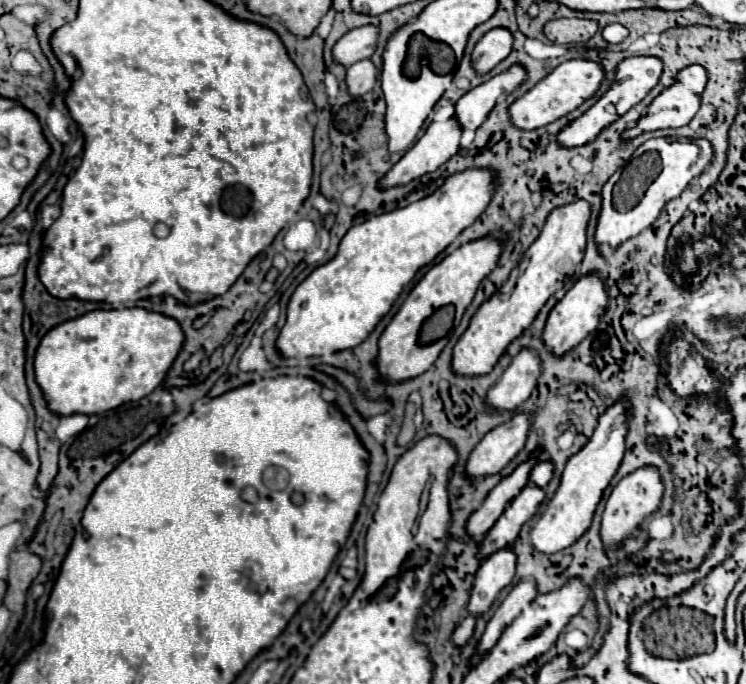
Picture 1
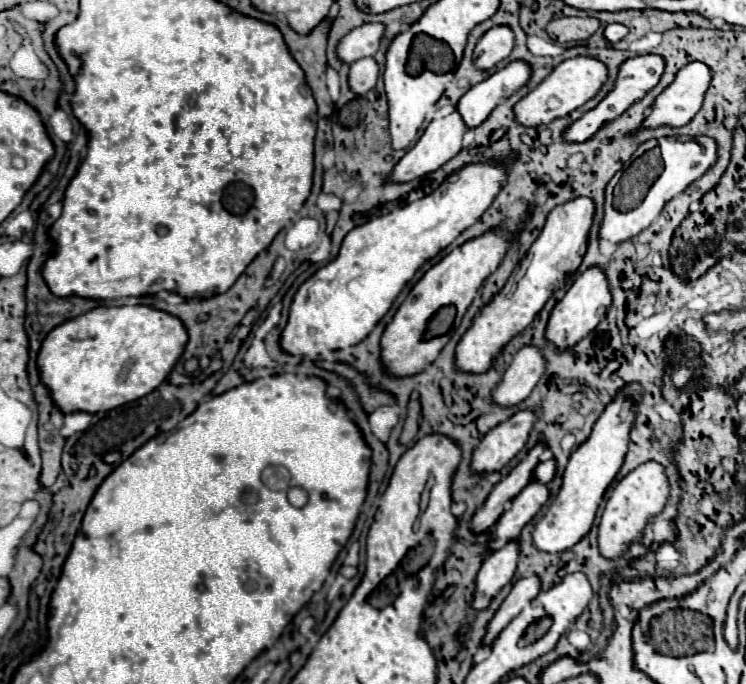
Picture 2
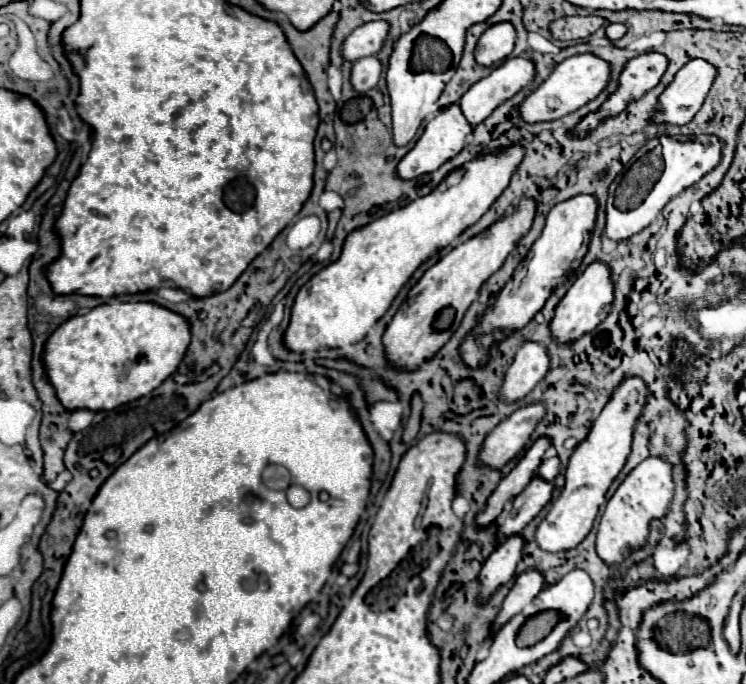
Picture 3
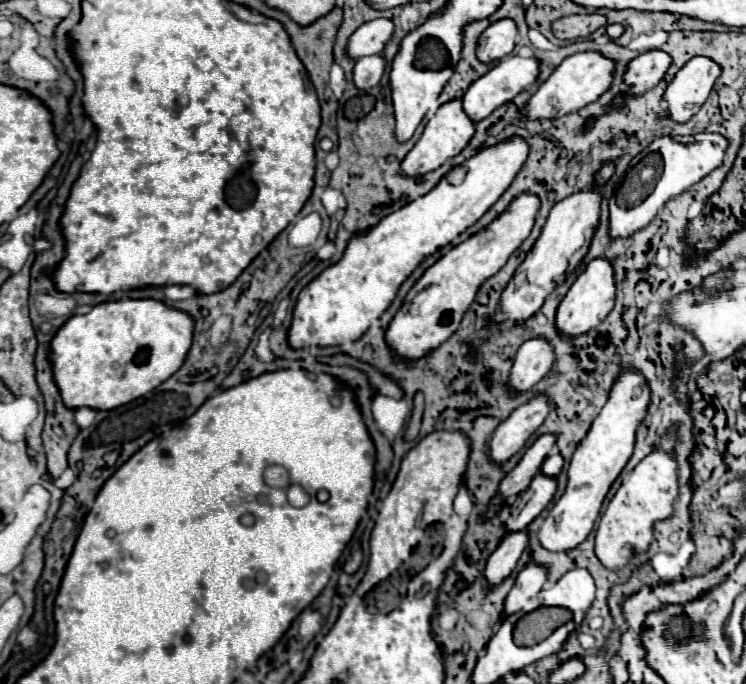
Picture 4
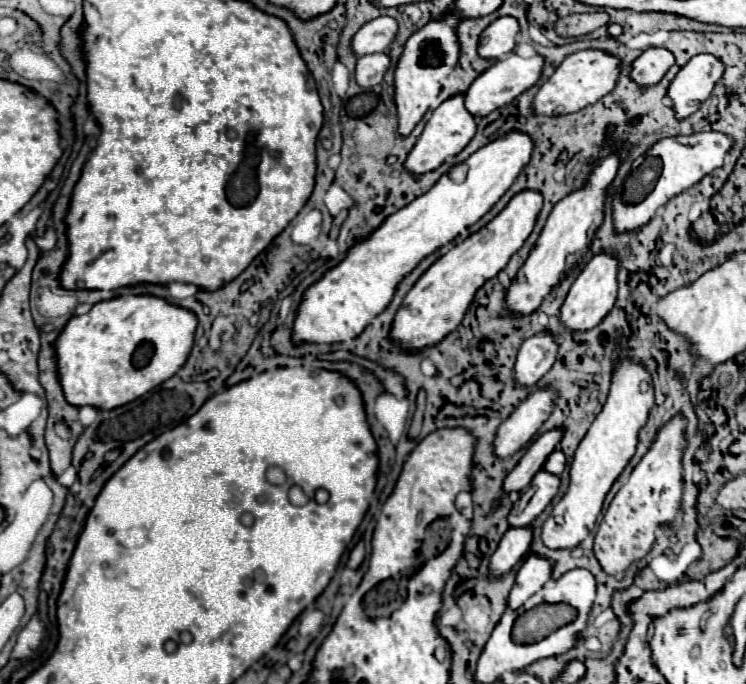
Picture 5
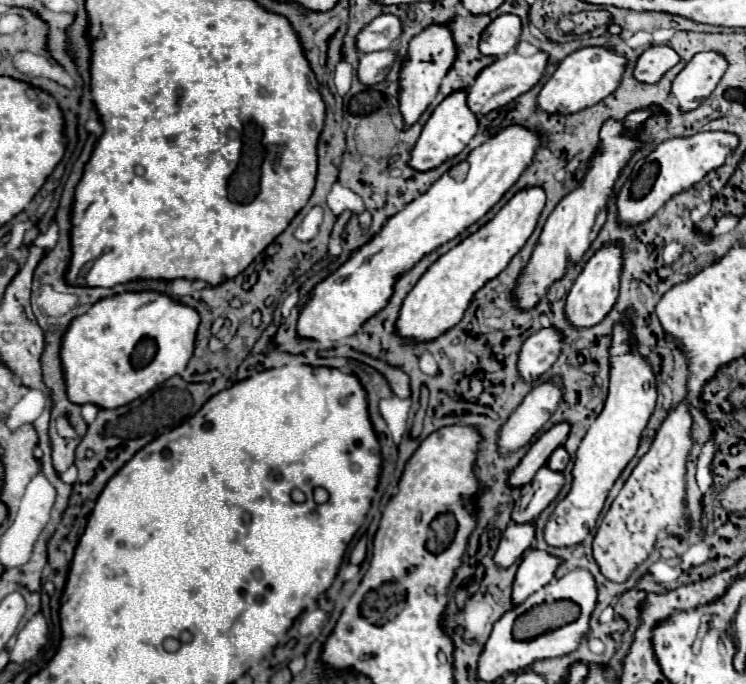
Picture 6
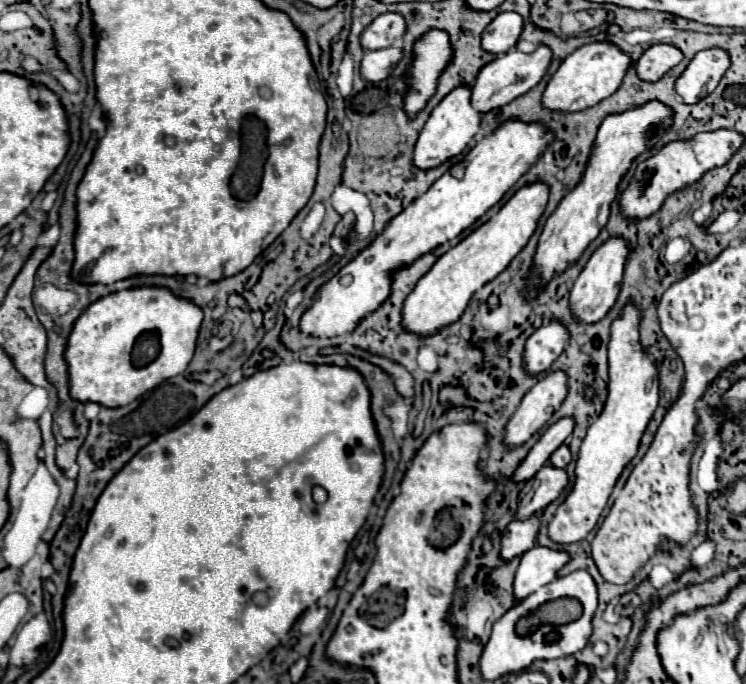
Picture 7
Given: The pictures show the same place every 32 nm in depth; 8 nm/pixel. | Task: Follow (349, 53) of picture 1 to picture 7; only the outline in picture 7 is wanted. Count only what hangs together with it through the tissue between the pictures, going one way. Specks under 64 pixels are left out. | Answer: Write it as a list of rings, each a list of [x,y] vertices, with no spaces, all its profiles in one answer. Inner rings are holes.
[[[398,12],[380,14],[362,34],[362,46],[366,50],[380,50],[398,44],[406,32],[406,20]]]

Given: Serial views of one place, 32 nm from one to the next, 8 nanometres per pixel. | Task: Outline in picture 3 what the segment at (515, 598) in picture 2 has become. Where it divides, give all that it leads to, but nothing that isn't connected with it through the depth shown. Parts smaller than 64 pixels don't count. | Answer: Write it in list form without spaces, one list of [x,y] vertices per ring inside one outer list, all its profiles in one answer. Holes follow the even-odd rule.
[[[530,568],[528,572],[522,572],[520,576],[516,576],[516,582],[512,586],[512,590],[508,592],[502,610],[498,612],[496,620],[494,620],[494,628],[504,626],[514,614],[522,612],[524,604],[528,600],[532,600],[544,586],[544,574],[536,568]]]

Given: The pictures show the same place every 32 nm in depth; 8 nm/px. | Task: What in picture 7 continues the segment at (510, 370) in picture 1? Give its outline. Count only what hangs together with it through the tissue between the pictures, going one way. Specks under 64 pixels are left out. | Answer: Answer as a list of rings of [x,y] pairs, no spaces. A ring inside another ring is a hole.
[[[550,320],[546,326],[540,326],[526,342],[524,348],[524,364],[532,374],[544,372],[552,366],[552,362],[562,354],[568,344],[568,328],[560,324],[560,320]]]

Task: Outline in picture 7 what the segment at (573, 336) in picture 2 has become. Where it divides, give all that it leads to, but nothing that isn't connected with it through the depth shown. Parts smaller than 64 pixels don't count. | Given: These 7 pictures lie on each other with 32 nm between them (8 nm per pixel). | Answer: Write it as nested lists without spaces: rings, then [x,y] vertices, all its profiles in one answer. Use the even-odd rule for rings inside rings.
[[[614,236],[608,238],[586,262],[586,266],[582,268],[572,292],[570,292],[570,308],[574,312],[574,316],[580,322],[592,324],[602,320],[608,310],[614,306],[618,292],[620,292],[620,284],[622,284],[622,276],[624,276],[624,268],[628,262],[628,240],[624,240],[624,236]]]

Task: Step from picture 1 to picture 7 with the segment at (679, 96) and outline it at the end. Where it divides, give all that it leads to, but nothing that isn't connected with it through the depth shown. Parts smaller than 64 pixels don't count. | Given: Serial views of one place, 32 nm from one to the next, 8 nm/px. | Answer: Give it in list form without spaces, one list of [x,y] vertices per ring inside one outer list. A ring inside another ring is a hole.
[[[708,48],[694,56],[684,74],[676,82],[676,92],[684,98],[686,104],[694,104],[700,98],[708,96],[730,68],[728,52],[722,48]]]

